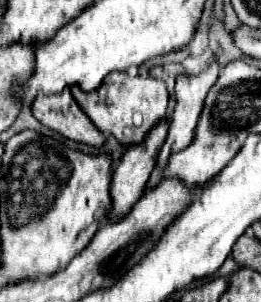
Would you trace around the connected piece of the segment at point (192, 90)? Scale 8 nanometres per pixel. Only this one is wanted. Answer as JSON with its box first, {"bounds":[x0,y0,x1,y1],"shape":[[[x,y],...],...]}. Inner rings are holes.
{"bounds":[146,66,218,190],"shape":[[[210,66],[206,72],[198,74],[198,76],[180,76],[176,80],[176,106],[172,112],[172,122],[170,122],[170,130],[168,130],[168,138],[162,146],[162,152],[158,156],[158,162],[150,174],[150,180],[146,184],[146,190],[156,188],[162,182],[162,166],[166,166],[166,158],[170,158],[170,154],[184,150],[190,144],[190,138],[194,138],[194,126],[198,126],[198,118],[202,112],[202,102],[210,90],[210,86],[214,86],[214,82],[218,80],[218,66]]]}

